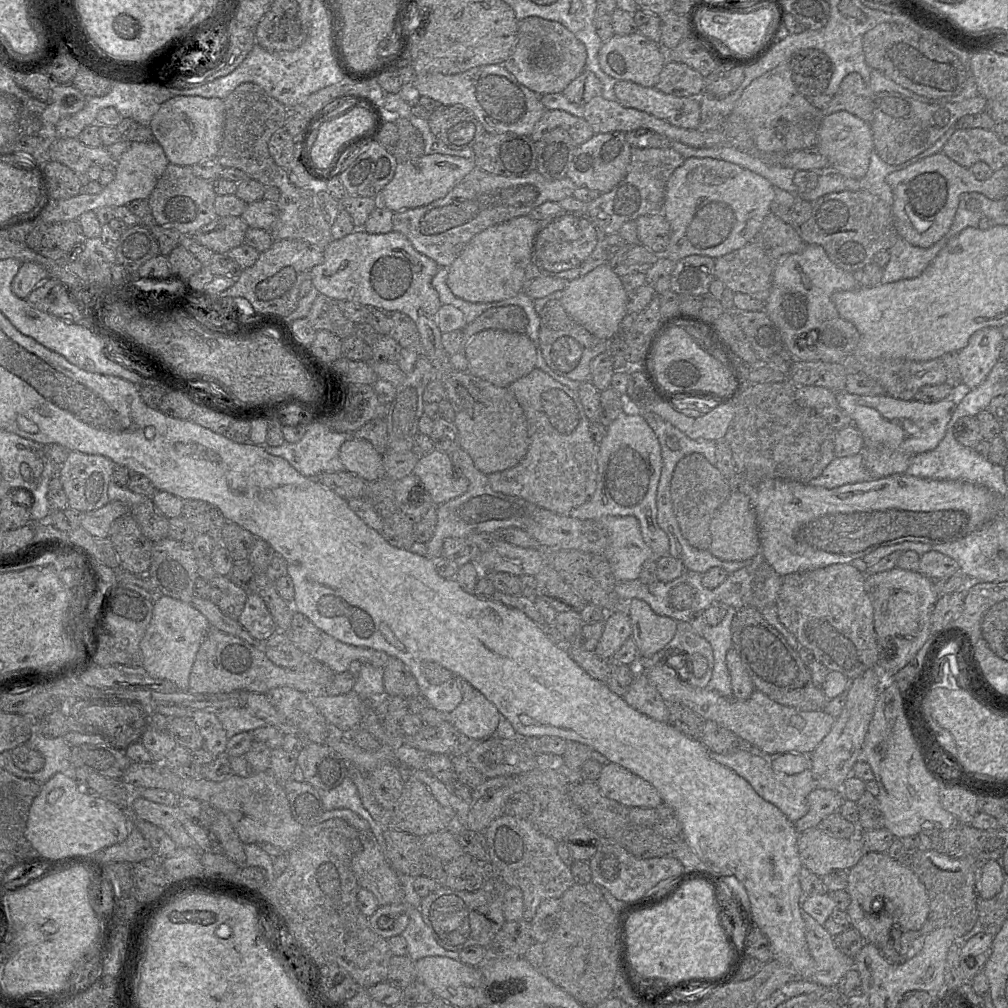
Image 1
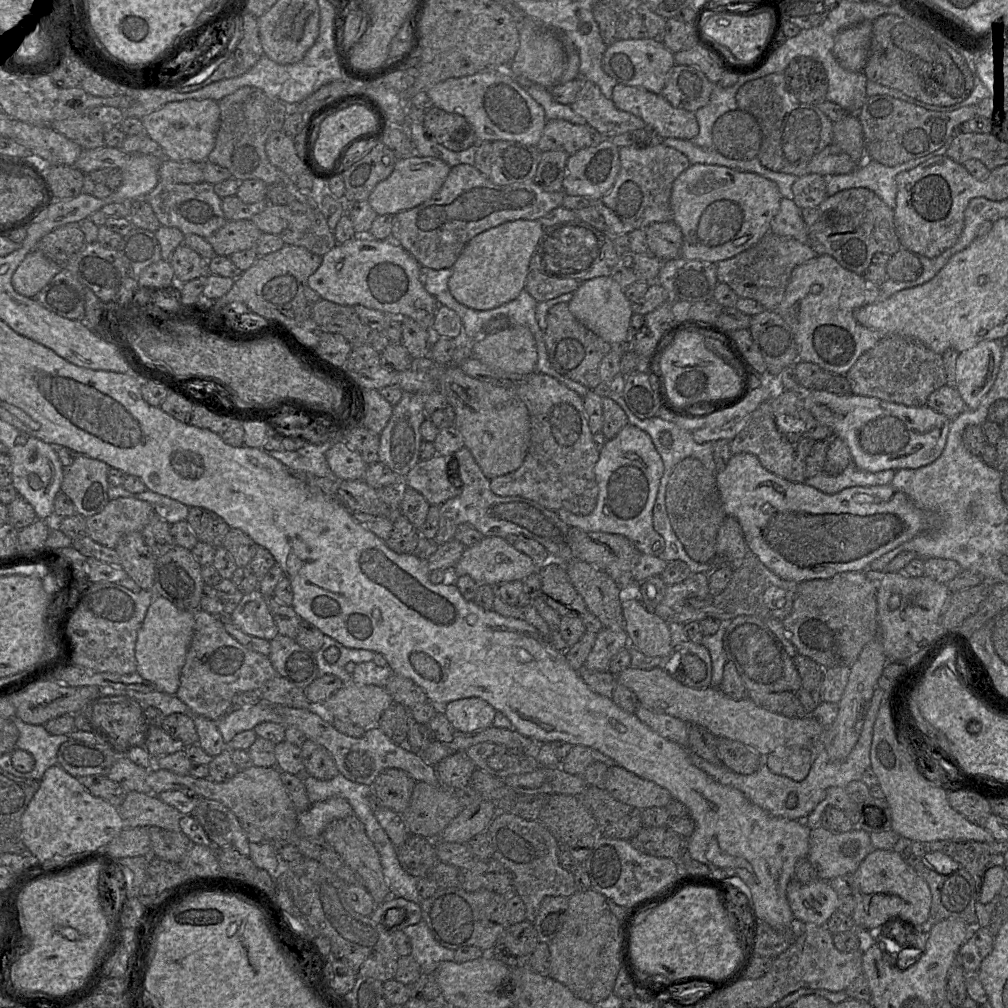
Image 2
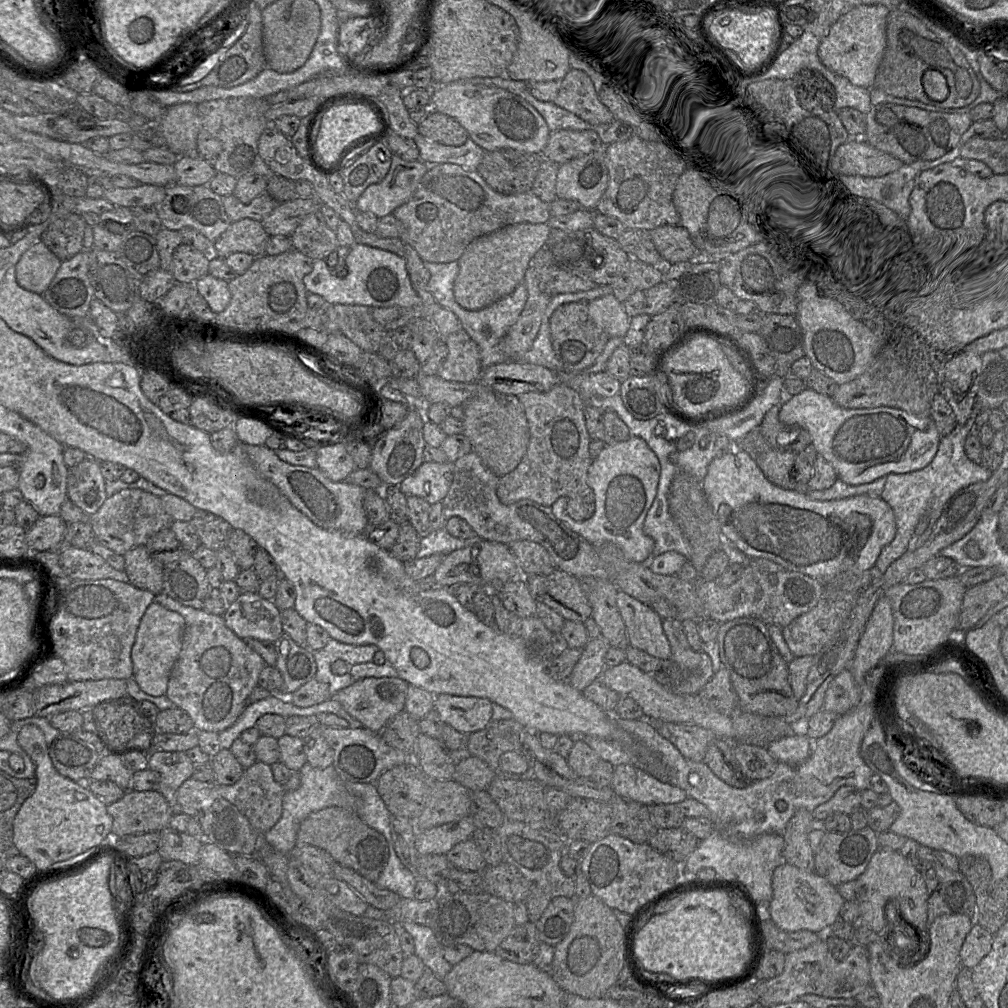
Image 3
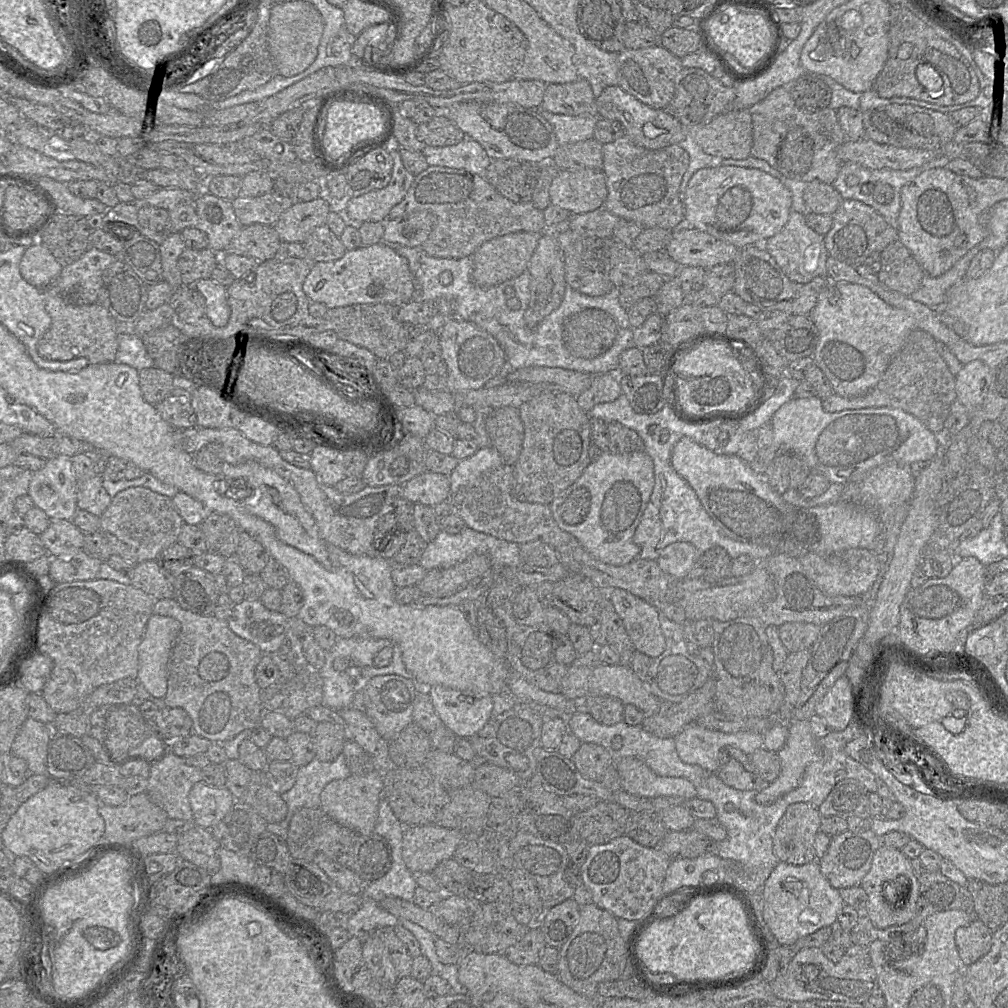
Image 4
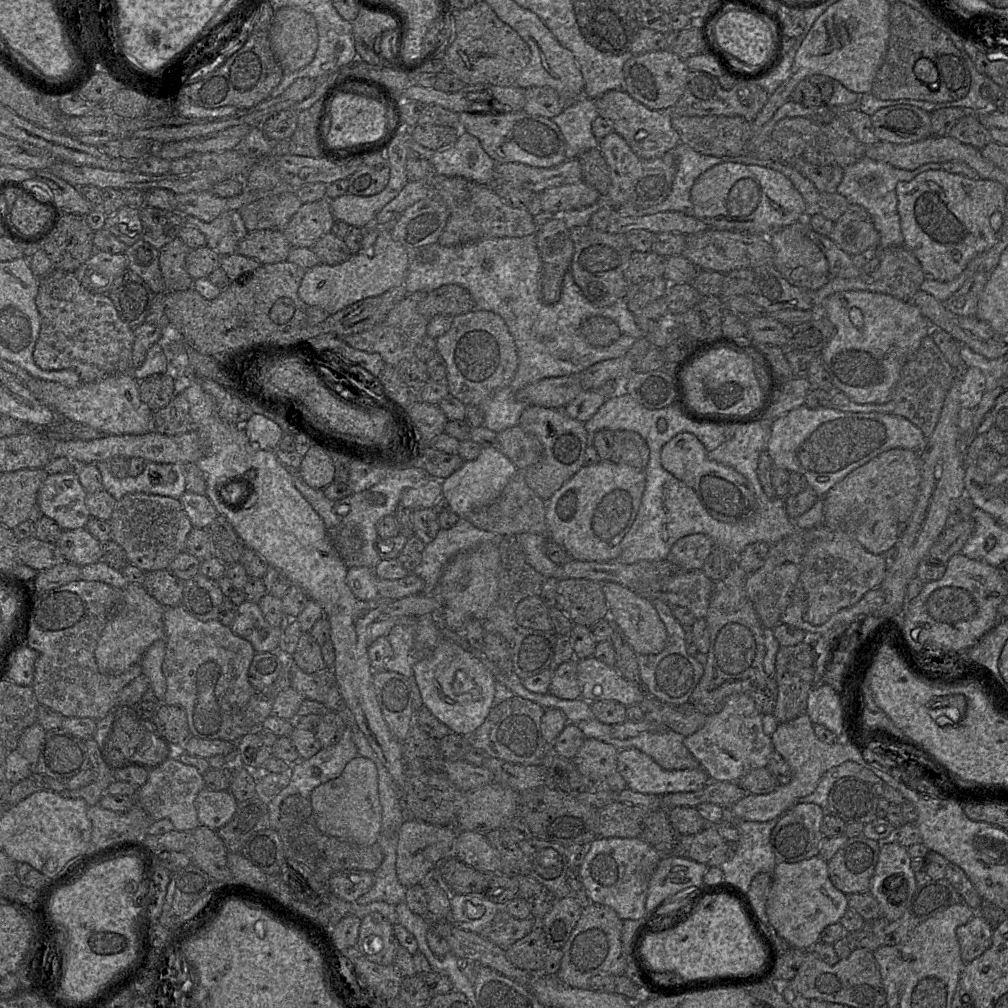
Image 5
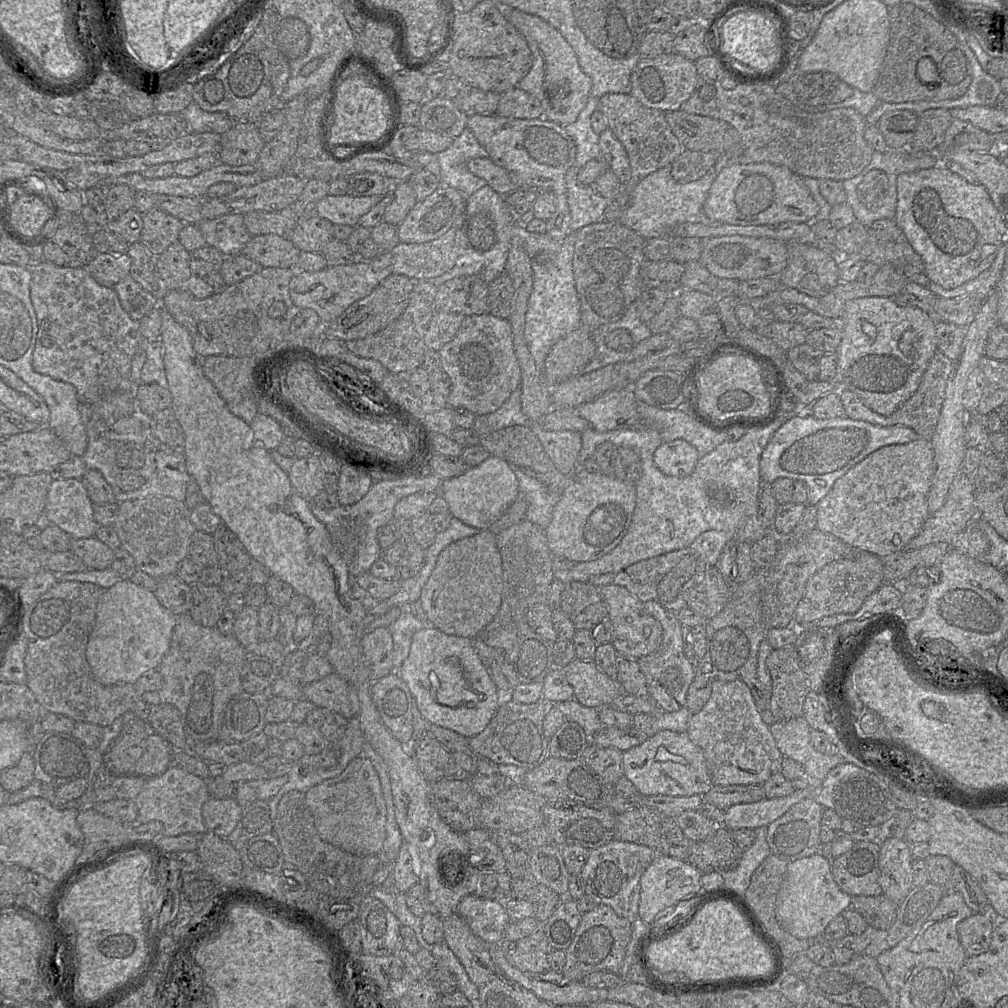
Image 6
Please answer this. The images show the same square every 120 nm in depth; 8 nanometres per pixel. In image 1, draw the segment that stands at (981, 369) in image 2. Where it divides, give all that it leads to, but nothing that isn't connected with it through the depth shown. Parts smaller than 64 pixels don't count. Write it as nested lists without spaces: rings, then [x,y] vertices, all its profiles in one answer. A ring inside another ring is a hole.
[[[986,327],[971,335],[958,357],[963,390],[974,389],[986,379],[1001,357],[1004,342],[1001,329],[996,327]]]

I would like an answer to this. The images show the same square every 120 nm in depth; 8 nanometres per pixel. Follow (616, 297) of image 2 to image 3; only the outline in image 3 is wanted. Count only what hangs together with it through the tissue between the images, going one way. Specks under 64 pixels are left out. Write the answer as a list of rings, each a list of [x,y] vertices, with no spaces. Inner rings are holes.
[[[608,294],[588,302],[588,314],[592,321],[609,336],[625,337],[630,327],[630,317],[614,294]]]

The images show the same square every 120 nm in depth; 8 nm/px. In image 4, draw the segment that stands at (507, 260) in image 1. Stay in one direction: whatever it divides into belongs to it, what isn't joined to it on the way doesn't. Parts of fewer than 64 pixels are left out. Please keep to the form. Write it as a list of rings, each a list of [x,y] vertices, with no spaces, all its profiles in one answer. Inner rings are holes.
[[[515,232],[495,237],[484,242],[472,254],[472,278],[481,287],[498,285],[506,280],[518,277],[528,268],[542,233]]]

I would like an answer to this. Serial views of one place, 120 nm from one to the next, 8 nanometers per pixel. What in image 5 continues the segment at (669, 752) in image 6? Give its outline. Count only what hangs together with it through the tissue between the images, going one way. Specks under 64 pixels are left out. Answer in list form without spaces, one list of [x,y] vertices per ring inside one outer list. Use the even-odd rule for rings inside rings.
[[[635,748],[618,752],[617,772],[626,781],[628,789],[642,794],[653,794],[657,796],[677,792],[694,792],[702,789],[710,781],[709,776],[702,768],[665,770],[650,756]]]

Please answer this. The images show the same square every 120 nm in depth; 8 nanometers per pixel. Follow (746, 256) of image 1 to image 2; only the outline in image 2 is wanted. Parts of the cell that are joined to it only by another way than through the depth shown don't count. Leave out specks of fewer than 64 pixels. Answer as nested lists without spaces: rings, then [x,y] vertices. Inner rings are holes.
[[[769,232],[743,252],[717,262],[717,279],[727,284],[738,297],[754,299],[766,310],[776,310],[784,298],[793,269],[817,255],[808,243]]]

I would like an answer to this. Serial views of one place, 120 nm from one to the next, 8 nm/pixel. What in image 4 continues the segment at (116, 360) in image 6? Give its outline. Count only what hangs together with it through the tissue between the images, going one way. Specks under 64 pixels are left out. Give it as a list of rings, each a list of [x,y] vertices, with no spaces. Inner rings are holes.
[[[53,286],[43,291],[45,309],[51,317],[51,325],[37,344],[37,352],[41,357],[49,361],[69,361],[84,357],[89,361],[89,364],[102,364],[115,361],[118,349],[117,322],[106,308],[98,302],[89,305],[68,304],[53,290]]]

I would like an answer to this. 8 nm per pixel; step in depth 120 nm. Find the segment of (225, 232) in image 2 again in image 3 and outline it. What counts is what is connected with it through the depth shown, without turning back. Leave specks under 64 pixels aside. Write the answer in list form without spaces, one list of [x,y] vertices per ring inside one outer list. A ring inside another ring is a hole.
[[[241,219],[232,222],[212,243],[211,254],[225,258],[232,253],[245,252],[258,257],[265,254],[269,237],[260,221]]]

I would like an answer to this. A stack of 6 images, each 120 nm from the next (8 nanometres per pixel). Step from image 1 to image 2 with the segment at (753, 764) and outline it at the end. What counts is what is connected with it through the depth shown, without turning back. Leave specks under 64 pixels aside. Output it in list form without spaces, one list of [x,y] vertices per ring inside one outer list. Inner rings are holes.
[[[876,686],[874,694],[868,704],[862,729],[859,738],[849,753],[843,760],[833,760],[823,748],[820,741],[820,748],[816,750],[816,755],[807,777],[802,781],[794,781],[789,777],[774,774],[768,765],[761,763],[759,769],[751,775],[736,773],[724,765],[713,765],[693,752],[689,752],[689,757],[694,766],[704,771],[707,775],[722,785],[730,786],[741,791],[747,799],[773,816],[789,820],[804,821],[805,818],[824,800],[826,791],[831,787],[846,787],[854,780],[861,780],[862,774],[870,766],[870,747],[872,742],[872,732],[878,710],[886,693]]]

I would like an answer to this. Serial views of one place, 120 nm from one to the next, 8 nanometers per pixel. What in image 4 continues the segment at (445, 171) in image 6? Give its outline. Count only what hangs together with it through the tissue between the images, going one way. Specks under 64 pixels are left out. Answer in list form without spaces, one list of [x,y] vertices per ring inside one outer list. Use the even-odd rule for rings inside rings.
[[[467,135],[456,145],[444,147],[426,145],[422,153],[429,166],[464,169],[484,178],[485,172],[492,161],[484,148]]]

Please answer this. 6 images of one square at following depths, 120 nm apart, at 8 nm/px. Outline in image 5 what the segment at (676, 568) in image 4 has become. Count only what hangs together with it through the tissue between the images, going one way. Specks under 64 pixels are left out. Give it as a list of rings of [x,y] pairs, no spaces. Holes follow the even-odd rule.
[[[693,534],[676,541],[667,559],[683,571],[702,570],[714,548],[715,545],[708,536]]]

